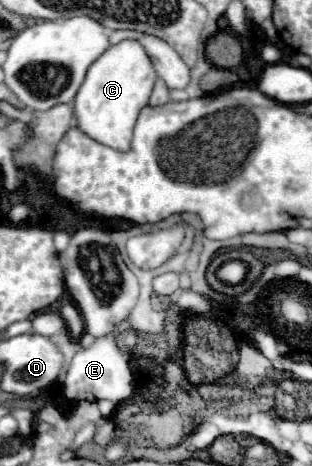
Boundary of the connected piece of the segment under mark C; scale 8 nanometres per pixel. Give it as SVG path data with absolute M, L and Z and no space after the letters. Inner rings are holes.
M123 40L115 46L109 46L103 56L89 66L87 76L75 96L73 112L77 118L77 128L99 144L127 152L131 148L137 116L141 108L147 106L153 84L153 64L137 40Z

